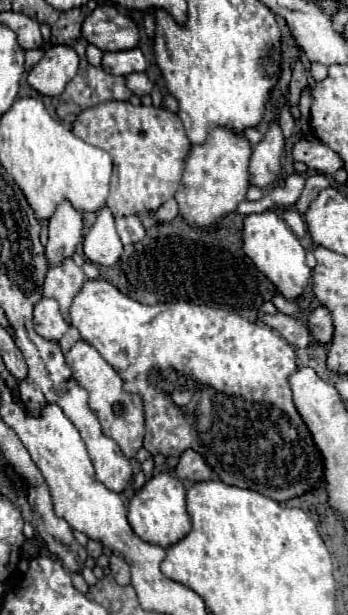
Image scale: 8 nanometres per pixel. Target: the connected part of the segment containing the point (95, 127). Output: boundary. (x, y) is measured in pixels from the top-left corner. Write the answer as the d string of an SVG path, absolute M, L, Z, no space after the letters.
M107 101L85 109L73 123L73 133L89 145L107 151L113 159L113 177L107 207L115 217L157 211L169 201L181 181L191 143L177 113L165 107L131 105L129 101Z

